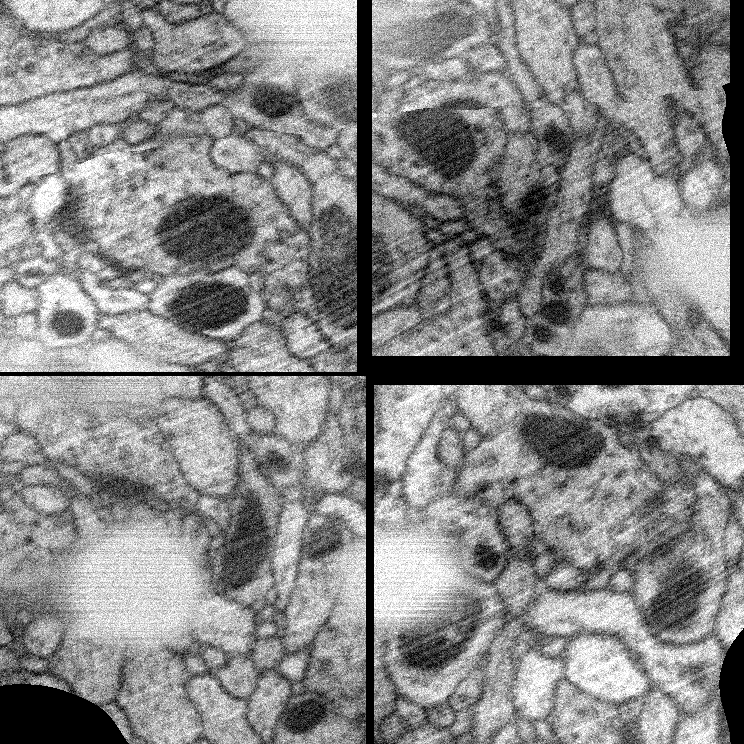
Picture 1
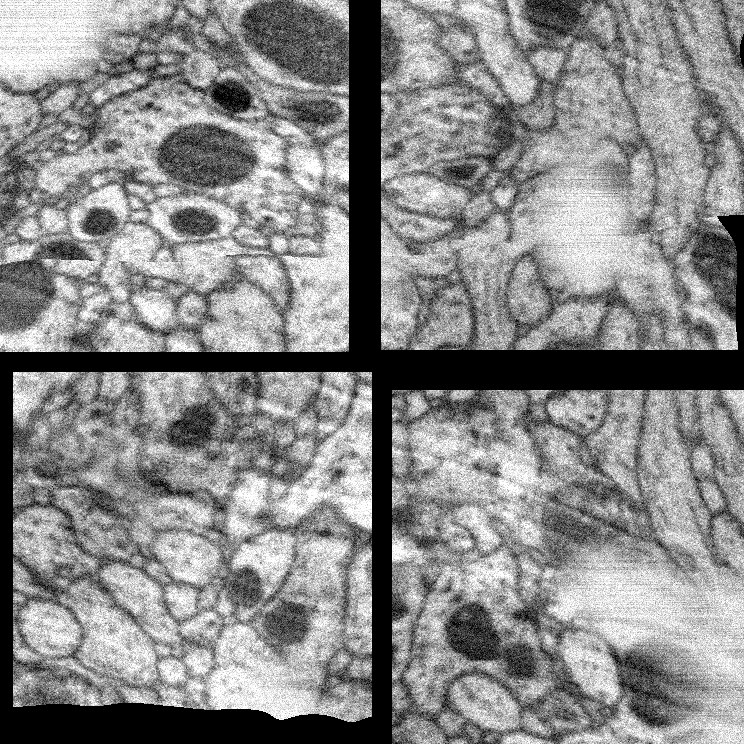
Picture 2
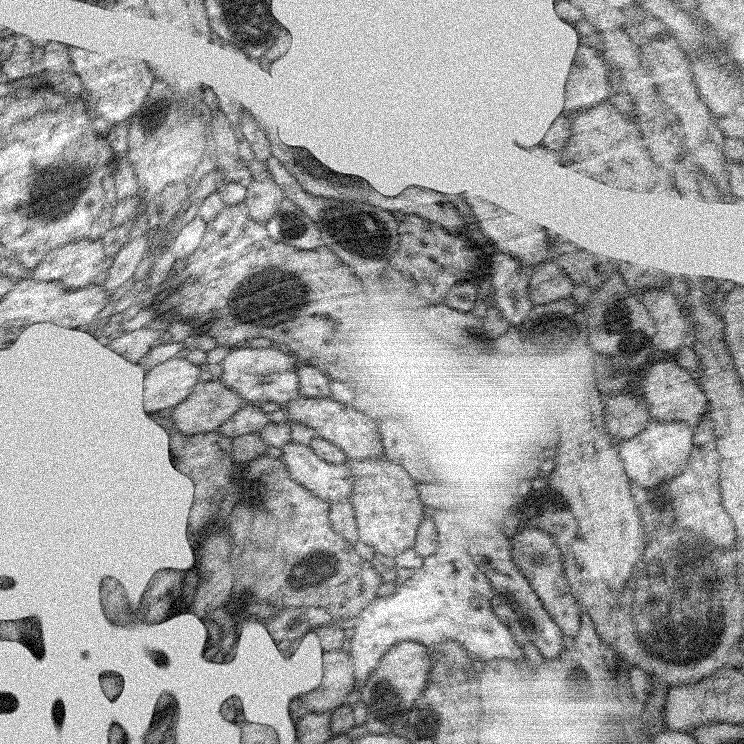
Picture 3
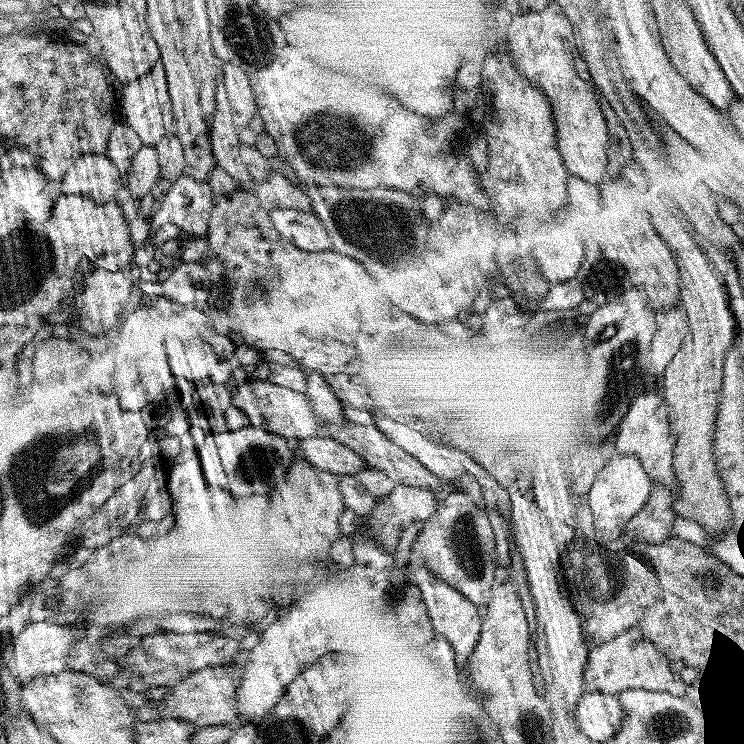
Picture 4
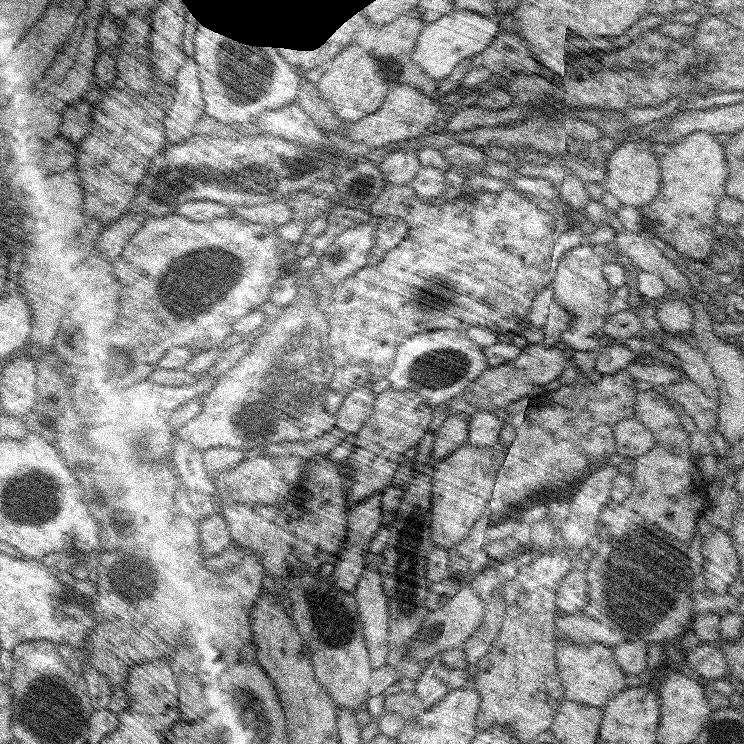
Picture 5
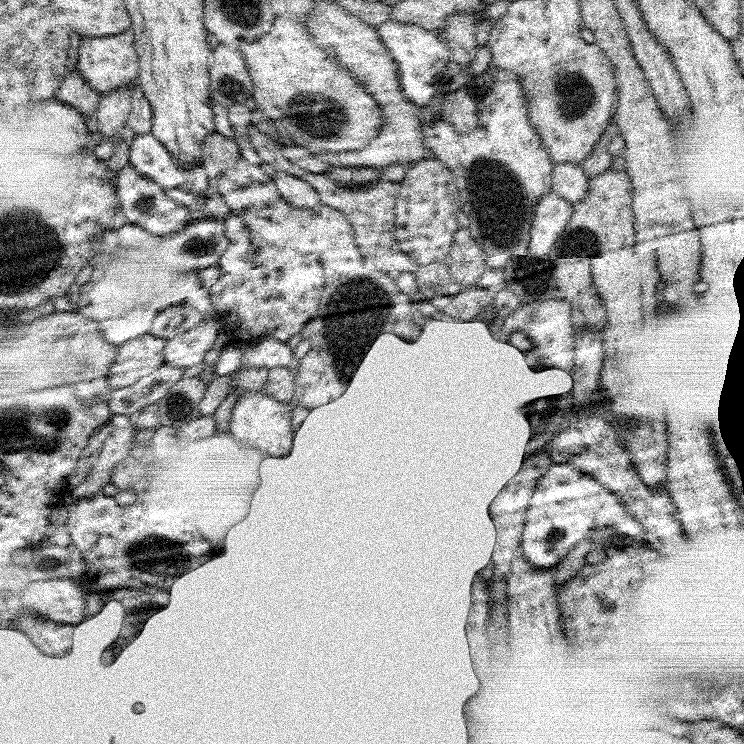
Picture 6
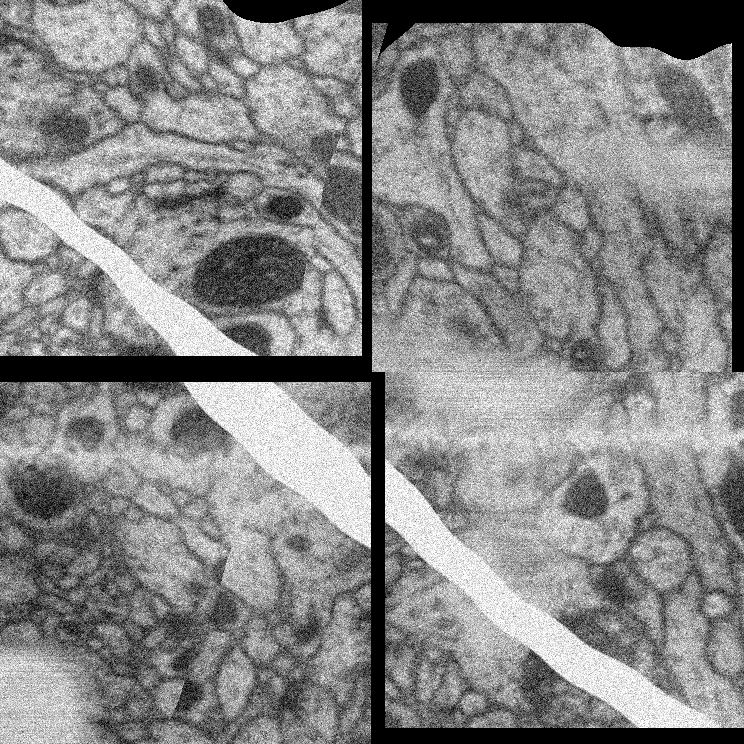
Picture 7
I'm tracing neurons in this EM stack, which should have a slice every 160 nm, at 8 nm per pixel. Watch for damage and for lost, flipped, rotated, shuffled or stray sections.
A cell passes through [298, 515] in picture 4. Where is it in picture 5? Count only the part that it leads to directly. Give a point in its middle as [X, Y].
[398, 424]

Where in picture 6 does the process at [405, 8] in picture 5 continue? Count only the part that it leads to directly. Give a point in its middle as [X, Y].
[350, 42]

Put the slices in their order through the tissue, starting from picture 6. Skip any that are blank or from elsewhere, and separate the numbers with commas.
6, 4, 3, 2, 7, 1, 5

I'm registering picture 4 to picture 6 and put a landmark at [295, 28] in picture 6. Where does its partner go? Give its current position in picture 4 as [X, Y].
[303, 58]

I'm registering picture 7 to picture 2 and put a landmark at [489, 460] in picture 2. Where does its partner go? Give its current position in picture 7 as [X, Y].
[470, 621]

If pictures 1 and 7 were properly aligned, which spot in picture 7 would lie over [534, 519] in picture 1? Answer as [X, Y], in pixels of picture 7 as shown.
[459, 648]

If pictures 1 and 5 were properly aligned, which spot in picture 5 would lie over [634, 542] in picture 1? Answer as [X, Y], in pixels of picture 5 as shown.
[93, 680]

